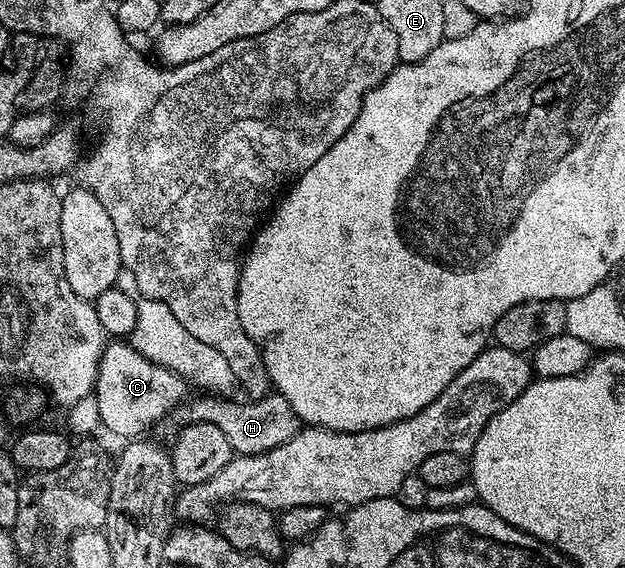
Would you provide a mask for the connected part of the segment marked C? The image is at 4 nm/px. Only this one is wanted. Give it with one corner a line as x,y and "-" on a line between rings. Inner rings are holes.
123,340
110,341
99,359
93,395
99,406
102,427
123,438
135,438
173,409
189,391
185,380
159,364
151,363

